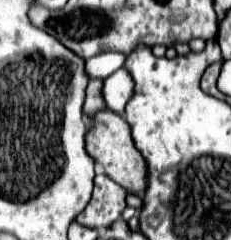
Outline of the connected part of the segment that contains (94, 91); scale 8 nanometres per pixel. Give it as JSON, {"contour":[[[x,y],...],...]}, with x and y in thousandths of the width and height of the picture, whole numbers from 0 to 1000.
{"contour":[[[390,333],[372,367],[372,425],[364,425],[364,467],[407,475],[424,458],[450,458],[450,417],[442,417],[442,333]]]}

